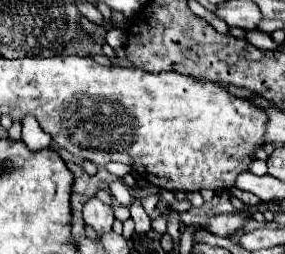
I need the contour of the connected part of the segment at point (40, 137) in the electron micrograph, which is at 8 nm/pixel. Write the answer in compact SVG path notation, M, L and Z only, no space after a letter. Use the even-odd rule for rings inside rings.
M28 115L22 121L22 141L26 143L28 149L42 151L42 149L48 149L50 147L52 137L40 129L40 125L38 125L38 121L34 117Z

